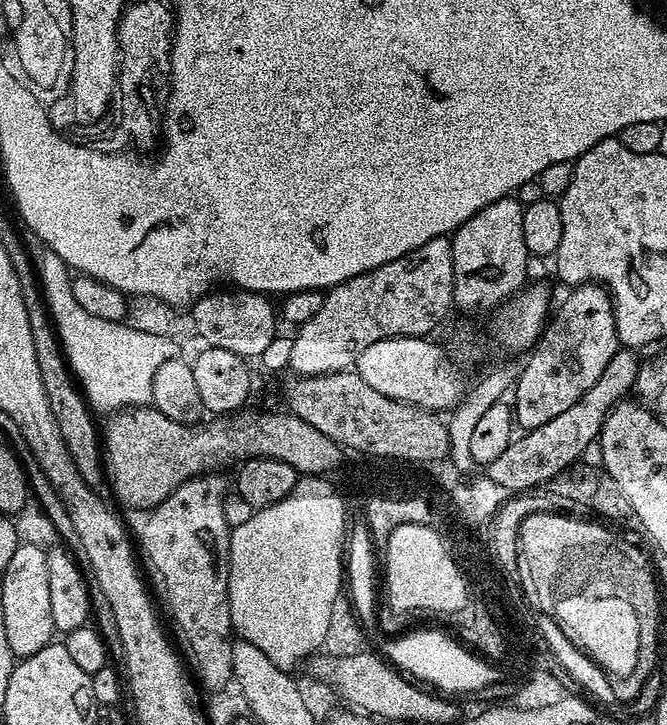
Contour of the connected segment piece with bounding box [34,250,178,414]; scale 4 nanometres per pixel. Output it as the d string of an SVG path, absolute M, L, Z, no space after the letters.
M47 250L41 253L34 260L40 290L56 335L60 337L64 359L68 361L68 367L72 369L72 375L89 405L96 410L101 408L107 414L151 405L154 374L164 362L177 359L175 342L160 332L147 332L144 328L131 328L128 322L106 322L106 318L86 314L74 299L73 273L68 265L58 258L58 254Z

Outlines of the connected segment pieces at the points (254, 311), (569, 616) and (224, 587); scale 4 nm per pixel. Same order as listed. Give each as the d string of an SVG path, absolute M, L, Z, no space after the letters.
M213 290L191 305L192 324L207 347L230 350L245 358L260 358L266 346L278 335L278 312L277 309L276 312L272 309L272 304L268 300L271 299L262 292Z
M568 597L564 598L559 609L554 614L557 626L570 638L584 655L589 656L594 663L600 665L609 677L630 676L634 674L638 663L639 648L639 618L634 614L634 606L621 598Z
M223 475L196 476L178 486L178 490L145 515L148 517L140 528L140 540L138 536L138 556L147 583L162 612L164 607L170 628L172 623L175 643L187 667L208 690L225 688L232 680L234 629L228 605L230 529L224 513L226 489L220 476Z

